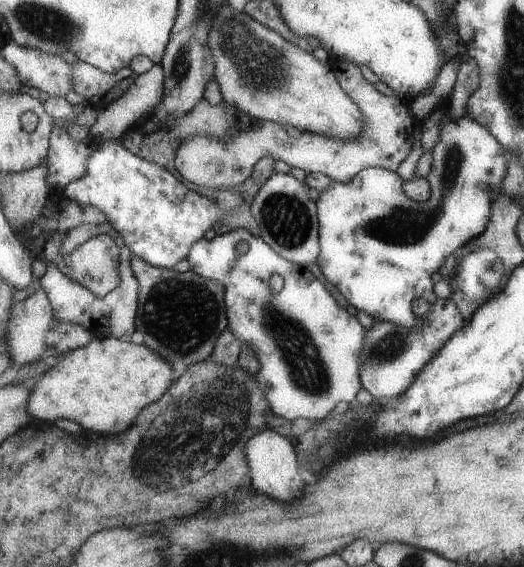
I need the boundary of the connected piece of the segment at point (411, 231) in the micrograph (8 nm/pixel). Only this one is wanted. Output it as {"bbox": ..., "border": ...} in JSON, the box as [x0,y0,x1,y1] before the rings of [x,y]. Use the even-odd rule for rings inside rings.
{"bbox":[315,111,507,330],"border":[[[467,111],[454,120],[448,112],[438,115],[438,138],[430,149],[431,165],[425,177],[430,194],[425,201],[411,207],[415,215],[395,215],[395,207],[389,211],[389,171],[381,168],[358,171],[347,183],[331,180],[329,187],[319,194],[315,202],[318,217],[318,254],[315,262],[323,277],[358,311],[367,313],[373,319],[401,324],[412,330],[420,328],[428,318],[415,317],[411,312],[411,301],[422,297],[428,304],[435,302],[429,275],[437,271],[439,263],[443,263],[449,253],[467,245],[471,237],[483,233],[492,215],[492,207],[489,207],[491,191],[507,173],[506,149],[483,124],[477,123]]]}

